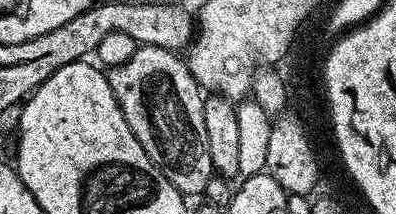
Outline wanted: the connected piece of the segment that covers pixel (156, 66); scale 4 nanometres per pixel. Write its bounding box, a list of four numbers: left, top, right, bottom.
[109,45,215,198]

